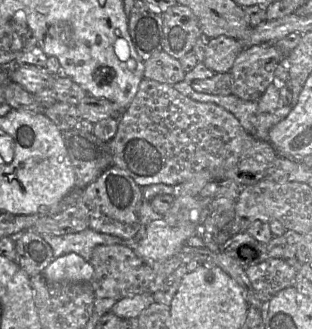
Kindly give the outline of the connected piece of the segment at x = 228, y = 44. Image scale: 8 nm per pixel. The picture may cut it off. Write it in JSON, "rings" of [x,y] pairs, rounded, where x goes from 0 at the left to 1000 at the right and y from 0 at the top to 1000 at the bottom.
{"rings":[[[702,109],[667,125],[651,195],[686,222],[731,222],[782,143],[769,125]]]}

